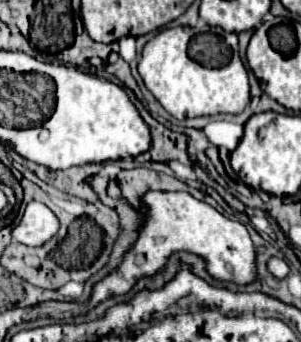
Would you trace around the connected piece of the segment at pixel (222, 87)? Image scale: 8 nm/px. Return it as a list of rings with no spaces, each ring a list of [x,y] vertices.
[[[176,26],[176,28],[166,28],[166,30],[162,30],[160,34],[156,34],[156,36],[154,36],[154,38],[152,38],[152,40],[150,40],[150,42],[148,42],[146,46],[144,46],[144,50],[142,50],[142,60],[140,60],[140,64],[138,64],[138,72],[140,72],[140,76],[142,76],[144,84],[146,84],[146,88],[148,88],[148,90],[150,90],[152,94],[154,94],[154,98],[156,98],[156,100],[158,100],[158,102],[162,104],[162,108],[164,108],[164,110],[166,110],[168,114],[172,114],[174,118],[178,118],[178,120],[184,120],[184,118],[196,118],[196,116],[216,116],[216,114],[240,114],[240,112],[242,112],[242,110],[246,108],[246,104],[250,102],[250,84],[248,84],[248,72],[246,72],[246,68],[244,68],[244,64],[242,64],[242,60],[239,56],[239,41],[238,41],[238,54],[234,54],[234,56],[232,56],[232,60],[230,60],[230,64],[228,64],[228,66],[222,66],[222,68],[204,68],[202,64],[198,64],[198,62],[194,62],[192,58],[188,58],[188,42],[192,40],[192,36],[194,36],[194,30],[192,30],[190,26]]]

